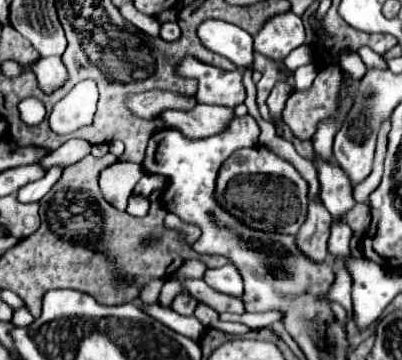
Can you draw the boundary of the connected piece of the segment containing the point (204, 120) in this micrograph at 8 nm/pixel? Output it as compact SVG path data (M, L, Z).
M197 103L189 111L163 109L159 117L165 127L177 129L187 139L203 139L211 137L211 133L221 133L221 129L227 129L227 125L235 119L235 111L231 107Z

